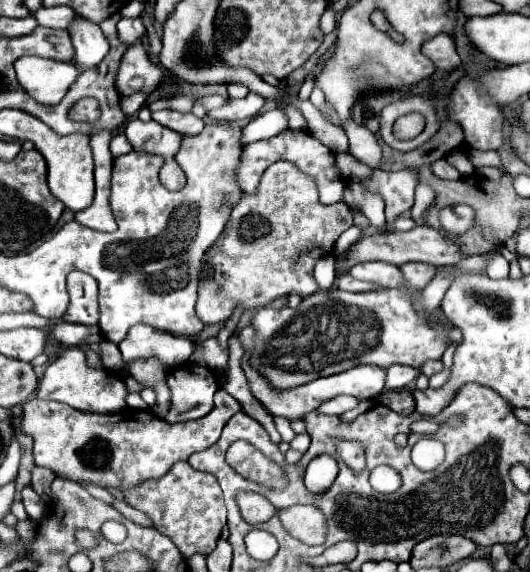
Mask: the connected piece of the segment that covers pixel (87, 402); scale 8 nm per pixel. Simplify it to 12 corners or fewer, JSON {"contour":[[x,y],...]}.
{"contour":[[78,348],[46,368],[36,396],[100,414],[126,408],[124,380]]}

